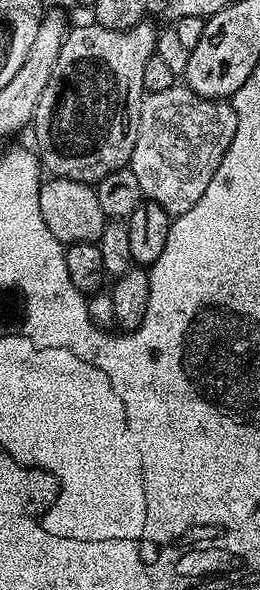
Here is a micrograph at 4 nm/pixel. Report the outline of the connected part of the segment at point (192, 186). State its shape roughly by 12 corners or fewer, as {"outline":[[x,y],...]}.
{"outline":[[181,83],[141,103],[127,166],[170,215],[235,139],[228,100]]}

